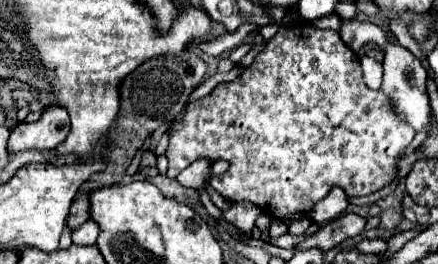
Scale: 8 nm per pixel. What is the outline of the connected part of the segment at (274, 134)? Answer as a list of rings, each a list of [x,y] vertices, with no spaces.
[[[295,19],[289,25],[281,25],[277,35],[271,37],[263,45],[263,49],[255,55],[253,63],[249,67],[245,67],[243,73],[235,81],[219,83],[207,97],[197,99],[187,105],[187,113],[185,113],[183,121],[179,123],[179,127],[171,133],[171,141],[169,141],[167,153],[165,153],[169,159],[167,177],[175,179],[185,167],[189,167],[189,163],[195,163],[197,159],[209,159],[209,161],[225,159],[229,163],[229,171],[223,175],[215,175],[211,179],[213,189],[219,191],[231,203],[237,203],[237,201],[255,203],[265,215],[269,215],[271,219],[281,219],[281,221],[291,219],[295,213],[309,213],[321,199],[325,199],[329,195],[331,187],[335,187],[335,185],[343,187],[349,197],[371,195],[371,193],[387,187],[397,177],[399,155],[407,149],[407,145],[415,137],[415,131],[411,131],[411,127],[405,127],[405,123],[401,119],[397,119],[397,115],[391,111],[391,105],[387,101],[389,99],[387,99],[387,95],[383,95],[383,91],[373,91],[365,85],[363,75],[361,75],[359,57],[339,39],[339,35],[335,31],[323,31],[323,29],[317,29],[311,21]]]

